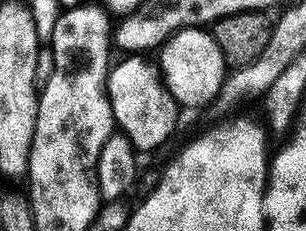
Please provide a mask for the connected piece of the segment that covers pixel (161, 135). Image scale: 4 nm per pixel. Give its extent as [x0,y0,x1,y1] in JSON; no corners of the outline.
[106,54,180,154]

